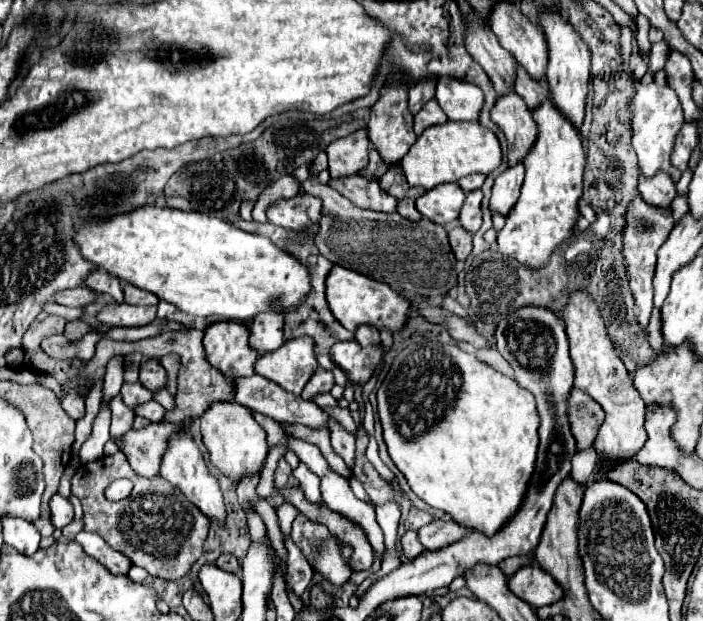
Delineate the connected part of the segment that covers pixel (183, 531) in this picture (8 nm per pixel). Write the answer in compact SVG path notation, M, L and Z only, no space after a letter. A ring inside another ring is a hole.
M121 452L81 464L73 474L73 494L83 504L83 530L103 536L109 546L123 552L135 566L145 568L151 576L179 580L203 554L203 544L209 532L205 516L187 502L181 490L165 482L161 476L153 480L137 476ZM117 478L129 478L135 484L125 506L117 506L103 496L105 486Z

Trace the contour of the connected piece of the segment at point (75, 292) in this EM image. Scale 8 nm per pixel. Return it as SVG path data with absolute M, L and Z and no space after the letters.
M79 286L79 288L73 288L73 290L55 292L53 300L57 304L63 304L63 306L87 306L89 302L95 300L95 294L91 290L87 290L85 286Z

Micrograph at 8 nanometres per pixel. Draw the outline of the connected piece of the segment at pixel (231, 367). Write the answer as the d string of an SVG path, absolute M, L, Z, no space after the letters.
M219 320L209 324L203 338L207 362L231 380L251 376L257 354L249 350L247 338L249 328L241 322Z

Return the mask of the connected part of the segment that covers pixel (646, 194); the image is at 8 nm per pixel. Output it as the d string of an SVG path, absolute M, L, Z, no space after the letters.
M657 174L653 178L639 176L639 192L649 206L665 208L665 210L671 208L671 202L677 196L675 184L667 174Z

